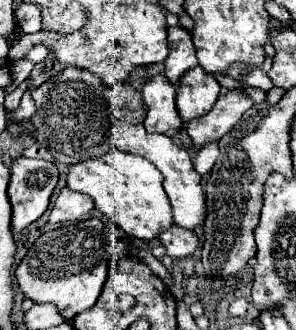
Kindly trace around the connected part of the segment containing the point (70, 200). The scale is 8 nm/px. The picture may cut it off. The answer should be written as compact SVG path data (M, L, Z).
M67 187L61 189L57 201L51 209L49 223L63 223L63 221L79 221L93 209L93 199L83 193L75 193Z

